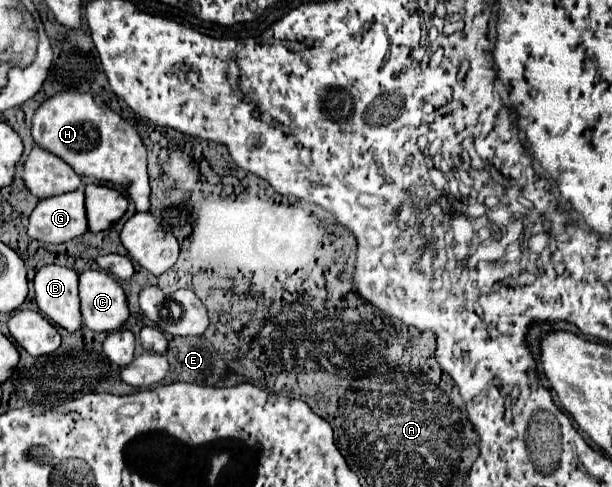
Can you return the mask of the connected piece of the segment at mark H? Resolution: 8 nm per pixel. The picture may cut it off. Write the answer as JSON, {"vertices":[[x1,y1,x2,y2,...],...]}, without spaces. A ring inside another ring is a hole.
{"vertices":[[61,92,45,100,35,116,31,134,37,146,57,154,79,176,97,178,121,186,129,192,137,212,149,210,149,176,147,176,147,150,139,134,115,114,101,98,81,92]]}

